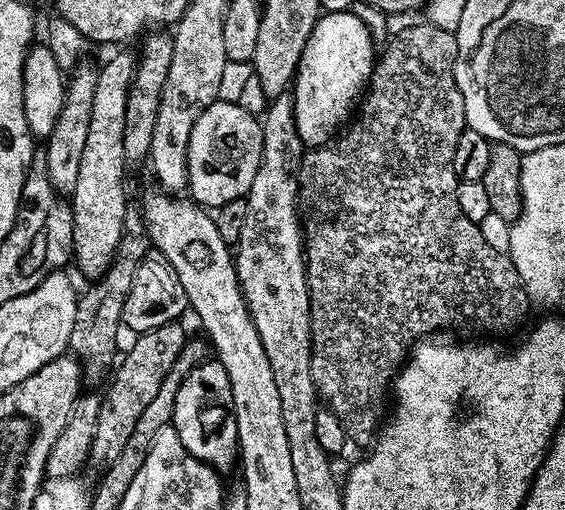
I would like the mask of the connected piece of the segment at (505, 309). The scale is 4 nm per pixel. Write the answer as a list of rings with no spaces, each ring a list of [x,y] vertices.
[[[413,22],[410,26],[404,29],[402,33],[396,33],[392,39],[381,49],[380,55],[377,57],[374,65],[374,73],[370,76],[368,85],[368,95],[361,101],[360,112],[362,108],[362,117],[355,122],[351,123],[345,129],[346,136],[339,135],[334,143],[324,144],[320,148],[311,148],[303,151],[302,159],[298,165],[297,178],[298,178],[298,203],[300,205],[300,219],[302,222],[302,231],[304,233],[304,255],[306,258],[306,285],[310,288],[310,338],[312,341],[312,355],[310,357],[310,365],[312,366],[312,378],[314,379],[314,390],[318,393],[319,397],[324,401],[325,407],[331,408],[344,426],[347,437],[351,441],[366,440],[369,441],[375,435],[376,429],[379,427],[380,419],[378,415],[382,412],[382,399],[387,399],[387,389],[391,387],[392,381],[396,373],[401,369],[404,361],[407,359],[408,353],[413,349],[414,345],[423,338],[433,337],[441,328],[462,328],[465,324],[470,324],[470,336],[468,342],[480,354],[490,354],[494,350],[504,353],[508,358],[512,358],[512,353],[522,352],[523,346],[528,346],[530,336],[534,336],[531,327],[527,325],[522,326],[522,319],[526,316],[526,303],[528,304],[528,297],[526,288],[522,284],[520,274],[516,272],[516,266],[511,262],[507,253],[500,250],[492,250],[492,246],[488,246],[488,242],[484,242],[484,234],[481,227],[473,224],[468,218],[464,218],[464,214],[460,210],[460,202],[458,201],[458,186],[460,177],[458,171],[454,168],[454,151],[456,150],[456,142],[460,138],[460,134],[466,131],[466,111],[464,110],[464,98],[460,94],[460,90],[456,86],[456,78],[454,77],[454,63],[456,62],[456,54],[458,53],[458,38],[453,31],[442,29],[438,25],[429,22]]]

